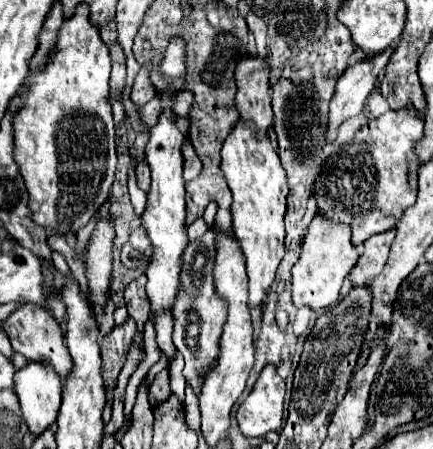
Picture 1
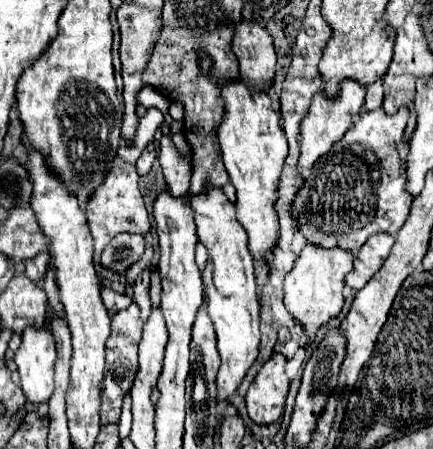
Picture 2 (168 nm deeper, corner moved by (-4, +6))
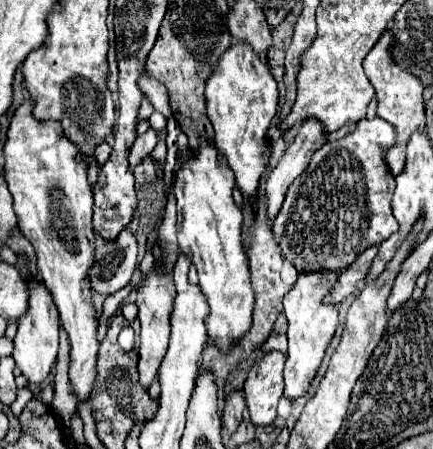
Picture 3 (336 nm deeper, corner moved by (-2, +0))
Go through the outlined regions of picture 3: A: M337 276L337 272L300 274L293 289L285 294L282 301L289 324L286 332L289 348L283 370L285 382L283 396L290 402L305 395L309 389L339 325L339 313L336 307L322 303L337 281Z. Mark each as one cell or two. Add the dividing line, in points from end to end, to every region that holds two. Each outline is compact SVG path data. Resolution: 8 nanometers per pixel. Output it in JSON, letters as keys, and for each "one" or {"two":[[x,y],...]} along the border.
{"A":"one"}

